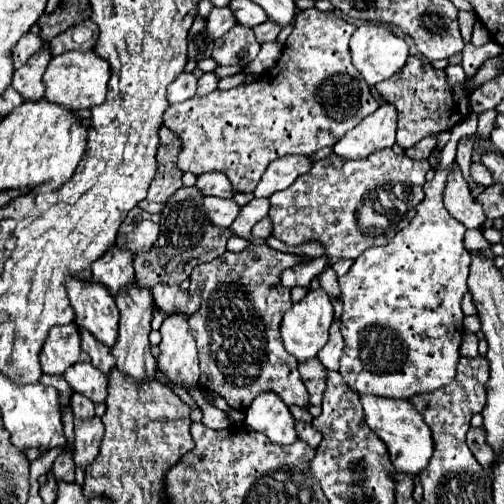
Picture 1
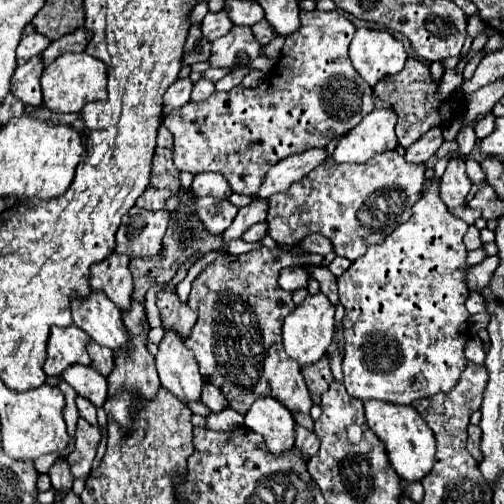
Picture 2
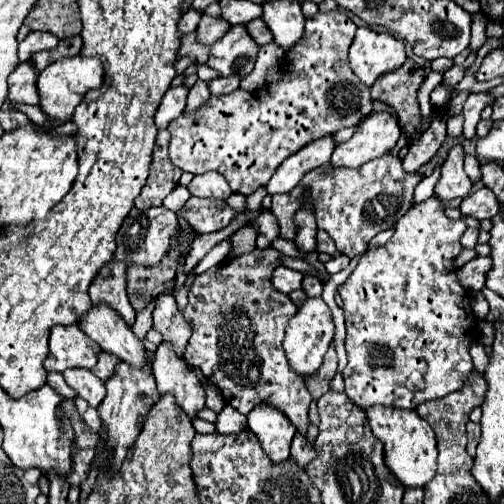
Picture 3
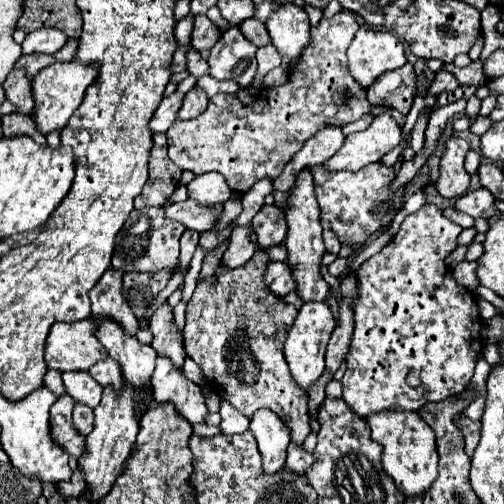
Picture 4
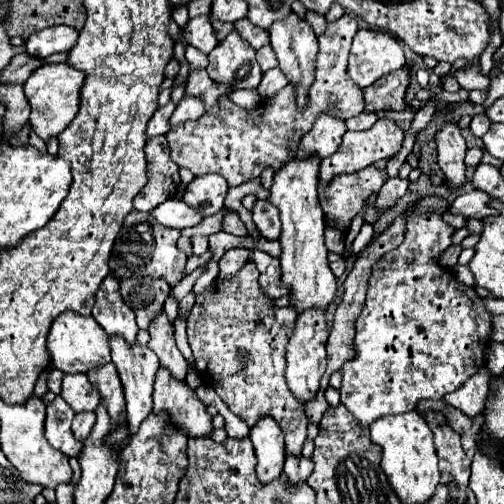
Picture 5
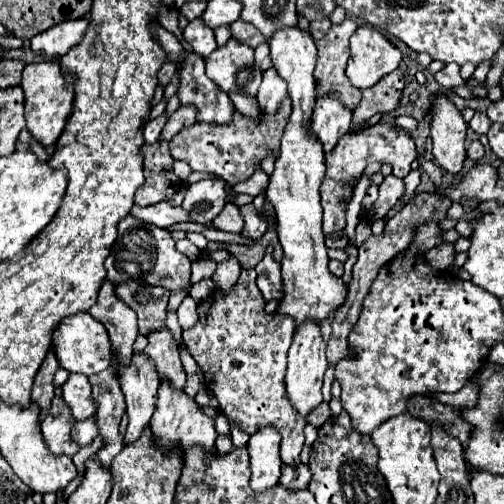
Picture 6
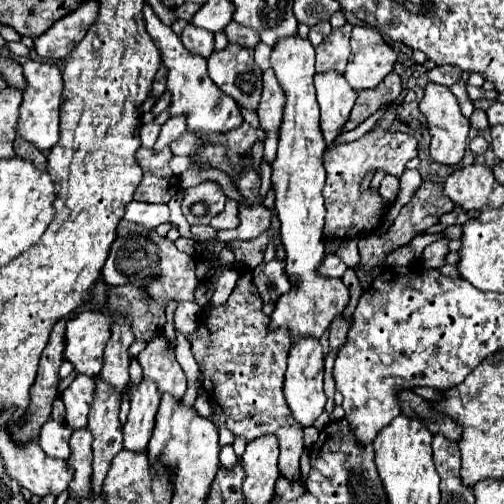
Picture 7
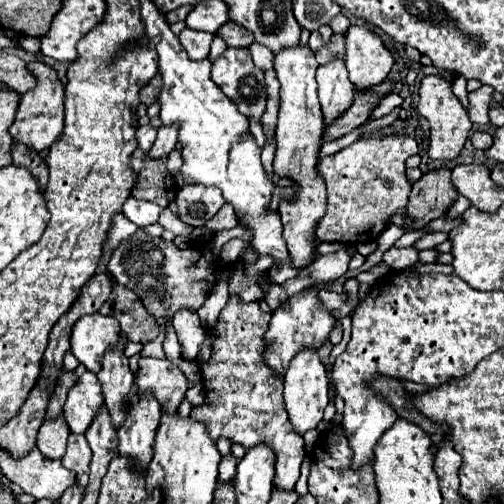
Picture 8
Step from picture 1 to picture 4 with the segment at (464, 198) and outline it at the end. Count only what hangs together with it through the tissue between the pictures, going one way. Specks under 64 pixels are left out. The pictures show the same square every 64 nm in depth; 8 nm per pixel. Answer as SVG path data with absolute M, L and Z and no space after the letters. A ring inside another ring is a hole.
M450 136L444 144L444 152L440 158L440 178L436 188L442 196L462 196L470 184L470 176L464 170L464 156L470 150L468 142L460 136Z

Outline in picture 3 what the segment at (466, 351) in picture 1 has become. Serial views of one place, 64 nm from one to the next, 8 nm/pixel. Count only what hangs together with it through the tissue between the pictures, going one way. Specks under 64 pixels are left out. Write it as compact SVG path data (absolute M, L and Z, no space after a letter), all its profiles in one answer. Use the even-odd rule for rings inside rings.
M474 344L474 346L472 346L472 360L474 360L474 368L476 368L478 374L482 376L484 370L486 370L486 366L488 366L488 356L486 356L482 344Z

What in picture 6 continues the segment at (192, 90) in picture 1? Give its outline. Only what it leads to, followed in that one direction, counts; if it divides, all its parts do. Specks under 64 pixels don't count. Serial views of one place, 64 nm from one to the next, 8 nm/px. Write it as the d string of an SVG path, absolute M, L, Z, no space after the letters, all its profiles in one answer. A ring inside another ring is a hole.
M158 116L158 118L144 124L144 140L146 140L146 144L154 144L158 140L164 124L166 124L166 116Z

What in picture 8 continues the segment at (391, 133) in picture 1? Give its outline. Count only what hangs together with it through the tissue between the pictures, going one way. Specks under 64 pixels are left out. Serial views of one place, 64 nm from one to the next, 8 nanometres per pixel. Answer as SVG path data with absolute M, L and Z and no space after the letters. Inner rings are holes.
M386 136L356 140L344 150L322 158L318 174L326 184L326 214L316 228L316 240L356 246L376 240L396 214L412 224L412 216L406 210L412 192L412 182L406 176L406 160L414 154L418 154L414 138Z

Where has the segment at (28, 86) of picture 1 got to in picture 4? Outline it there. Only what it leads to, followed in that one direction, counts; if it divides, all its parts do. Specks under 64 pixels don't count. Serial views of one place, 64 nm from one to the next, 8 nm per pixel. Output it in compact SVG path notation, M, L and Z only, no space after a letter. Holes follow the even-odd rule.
M12 70L8 74L8 78L4 80L4 94L6 100L16 106L16 112L24 112L24 116L30 116L34 108L30 94L30 78L26 78L22 70Z

